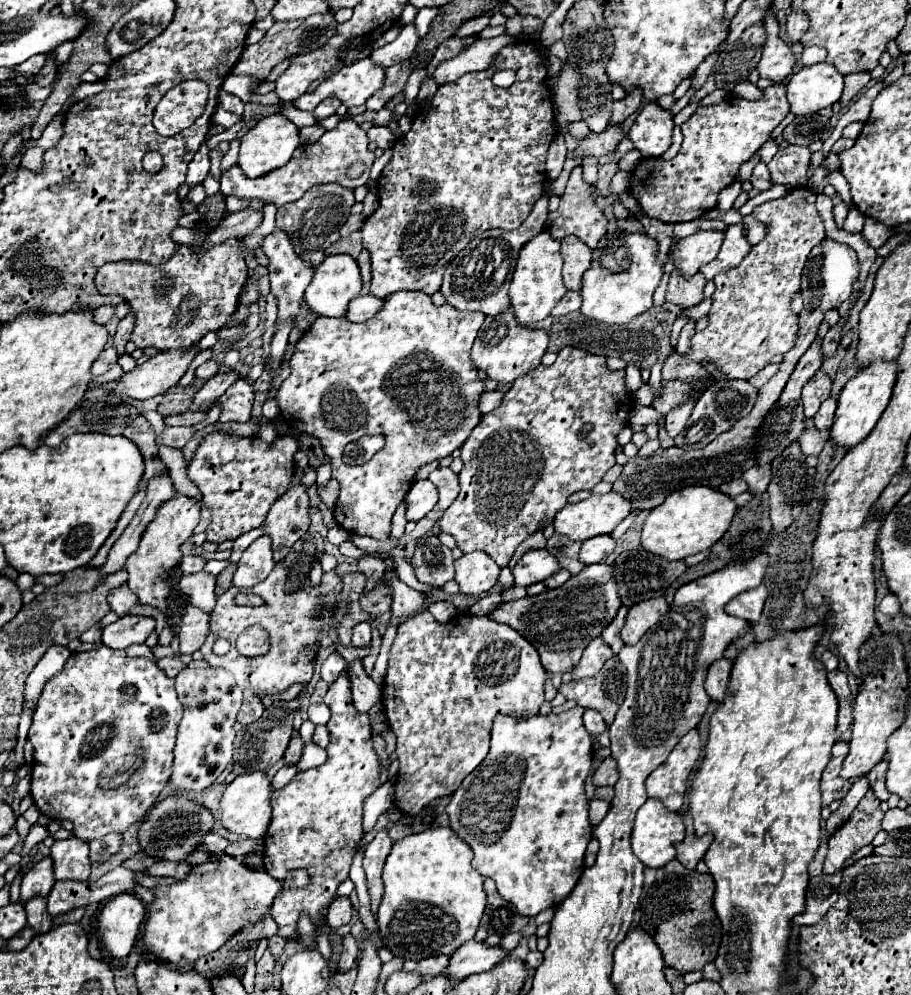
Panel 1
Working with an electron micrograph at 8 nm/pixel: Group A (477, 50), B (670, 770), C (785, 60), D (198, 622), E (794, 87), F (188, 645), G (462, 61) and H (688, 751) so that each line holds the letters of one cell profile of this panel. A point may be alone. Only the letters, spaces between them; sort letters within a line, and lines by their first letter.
A G
B H
C
D F
E

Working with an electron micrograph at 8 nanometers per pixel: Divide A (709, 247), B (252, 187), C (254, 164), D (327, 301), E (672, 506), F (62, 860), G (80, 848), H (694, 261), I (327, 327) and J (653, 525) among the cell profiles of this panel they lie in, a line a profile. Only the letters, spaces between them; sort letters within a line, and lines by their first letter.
A H
B
C
D
E J
F G
I

